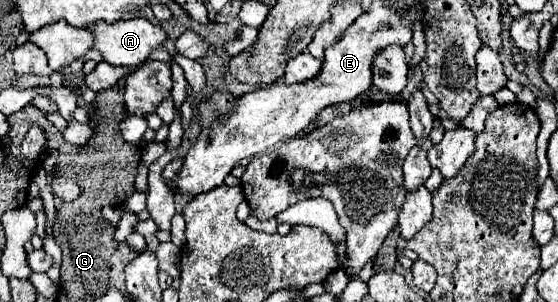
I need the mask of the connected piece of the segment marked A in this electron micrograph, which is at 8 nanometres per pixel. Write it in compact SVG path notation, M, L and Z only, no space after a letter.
M135 17L129 21L115 21L115 23L95 23L91 27L93 35L95 35L95 49L101 51L101 55L105 57L107 63L111 65L121 65L121 67L137 67L143 61L149 59L149 55L155 49L163 49L163 43L169 41L169 35L163 27L153 25L151 21L143 19L143 17Z

